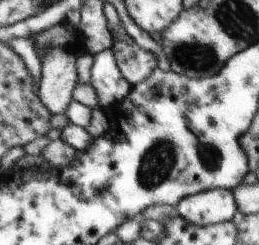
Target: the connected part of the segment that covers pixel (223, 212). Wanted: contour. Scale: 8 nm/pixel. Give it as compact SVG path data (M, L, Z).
M218 188L185 197L176 210L184 221L200 227L230 222L238 208L233 190Z

